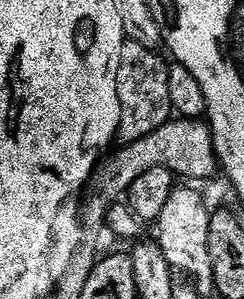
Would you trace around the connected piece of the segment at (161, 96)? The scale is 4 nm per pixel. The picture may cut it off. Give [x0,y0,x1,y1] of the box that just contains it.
[117,40,173,143]

